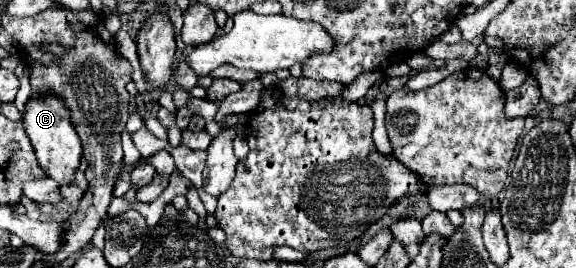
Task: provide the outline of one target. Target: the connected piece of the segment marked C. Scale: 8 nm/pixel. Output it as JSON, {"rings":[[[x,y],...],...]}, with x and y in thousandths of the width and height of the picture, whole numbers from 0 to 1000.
{"rings":[[[75,351],[75,358],[54,358],[43,388],[40,425],[40,470],[54,522],[54,545],[64,575],[64,597],[75,627],[75,642],[85,664],[95,664],[102,687],[116,687],[127,672],[127,649],[137,619],[137,597],[144,582],[144,552],[137,530],[137,507],[123,463],[120,403],[95,358],[95,351]]]}

